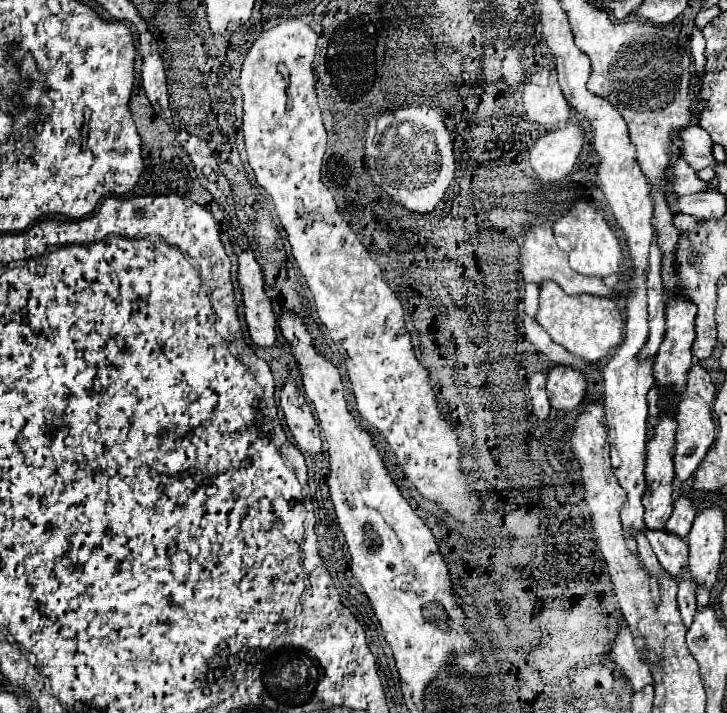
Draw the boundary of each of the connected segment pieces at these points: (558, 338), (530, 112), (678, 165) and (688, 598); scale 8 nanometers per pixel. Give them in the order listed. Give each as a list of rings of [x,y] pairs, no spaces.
[[[544,281],[540,287],[540,309],[536,321],[556,343],[586,361],[600,361],[612,353],[620,345],[624,333],[624,319],[612,299],[594,295],[566,295],[554,281]]]
[[[558,83],[550,87],[534,85],[524,91],[524,113],[530,121],[546,127],[558,127],[572,117],[572,107],[568,105]]]
[[[682,157],[676,159],[672,173],[672,191],[676,191],[678,195],[688,195],[696,191],[706,191],[708,183],[701,180],[698,173]]]
[[[688,565],[682,567],[680,577],[676,577],[676,583],[678,583],[678,609],[680,609],[684,625],[690,627],[692,617],[696,613],[696,581]]]

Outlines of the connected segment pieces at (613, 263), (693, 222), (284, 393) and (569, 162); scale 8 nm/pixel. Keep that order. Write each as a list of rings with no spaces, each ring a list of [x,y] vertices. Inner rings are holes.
[[[578,201],[570,213],[566,213],[562,219],[554,223],[554,237],[560,249],[564,249],[570,257],[570,267],[582,275],[596,275],[596,277],[608,277],[622,271],[624,255],[618,237],[614,235],[612,227],[606,223],[606,219],[592,209],[586,201]]]
[[[676,215],[676,217],[674,217],[674,223],[676,223],[676,227],[678,227],[680,231],[692,231],[692,229],[696,229],[702,221],[696,219],[696,217],[692,217],[692,215]]]
[[[286,383],[280,391],[280,407],[284,411],[284,419],[288,429],[292,431],[294,445],[308,455],[320,453],[320,429],[318,421],[312,415],[312,409],[298,389],[296,383]]]
[[[568,123],[542,135],[530,151],[530,165],[542,183],[560,183],[572,173],[586,143],[580,123]]]

